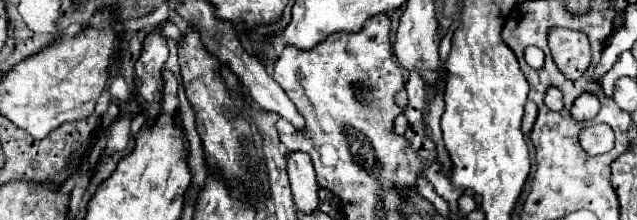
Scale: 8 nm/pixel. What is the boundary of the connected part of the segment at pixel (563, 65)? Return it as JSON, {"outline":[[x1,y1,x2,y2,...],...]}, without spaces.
{"outline":[[552,28,550,36,550,52,558,70,570,78,578,80,591,62,591,50,588,36,584,32]]}

